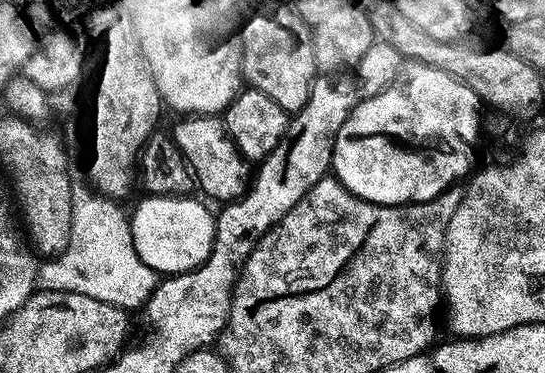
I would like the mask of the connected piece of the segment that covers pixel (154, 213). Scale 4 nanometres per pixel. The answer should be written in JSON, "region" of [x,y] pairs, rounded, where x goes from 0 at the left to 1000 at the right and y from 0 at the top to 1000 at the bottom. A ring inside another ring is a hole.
{"region":[[[264,525],[264,539],[240,571],[242,635],[248,643],[251,684],[290,737],[327,737],[367,721],[387,689],[394,660],[396,574],[385,571],[371,536],[354,539],[349,525]]]}

